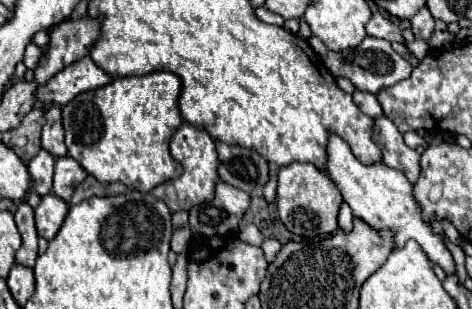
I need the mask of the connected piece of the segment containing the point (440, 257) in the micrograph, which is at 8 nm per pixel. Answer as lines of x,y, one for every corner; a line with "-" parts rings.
335,133
329,135
327,141
327,163
325,163
327,175
335,181
335,185
339,187
343,201
353,209
353,215
363,219
365,223
369,223
375,229
391,229
395,231
395,245
403,247
405,241
415,239
419,243
419,247
425,251
425,255
429,257
431,263
439,265
445,273
455,271
451,253
447,251
447,247
443,245
441,237
433,235
431,227
425,225
425,221
421,219
421,211
413,199
413,187
409,183
409,179
393,169
387,167
385,163
371,163
371,165
363,165
353,151
349,149
349,145

